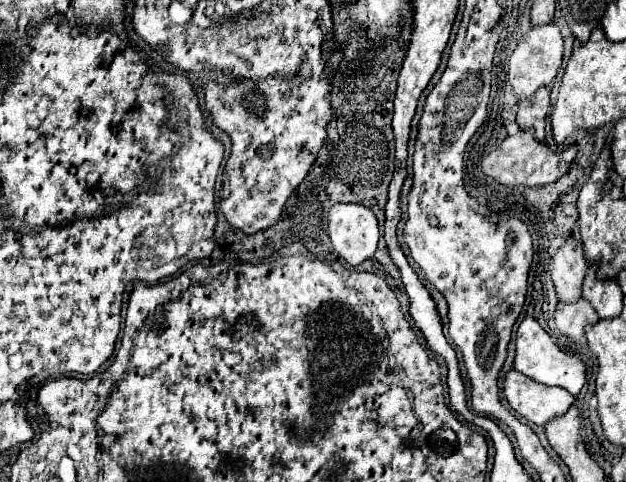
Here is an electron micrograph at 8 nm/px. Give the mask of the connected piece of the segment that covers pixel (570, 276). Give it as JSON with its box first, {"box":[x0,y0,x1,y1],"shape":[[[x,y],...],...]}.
{"box":[551,237,589,303],"shape":[[[569,237],[553,257],[551,279],[561,303],[571,303],[581,297],[581,283],[589,269],[583,253],[583,243],[577,237]]]}

